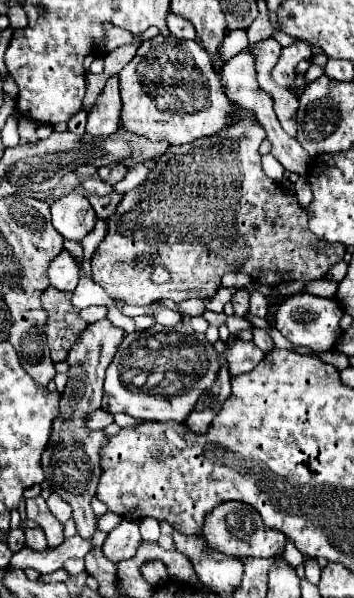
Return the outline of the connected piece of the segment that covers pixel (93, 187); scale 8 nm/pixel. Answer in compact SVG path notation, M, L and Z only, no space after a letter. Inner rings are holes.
M90 177L84 181L84 189L90 193L90 195L110 195L112 193L112 187L108 183L104 183L102 179L98 177Z

